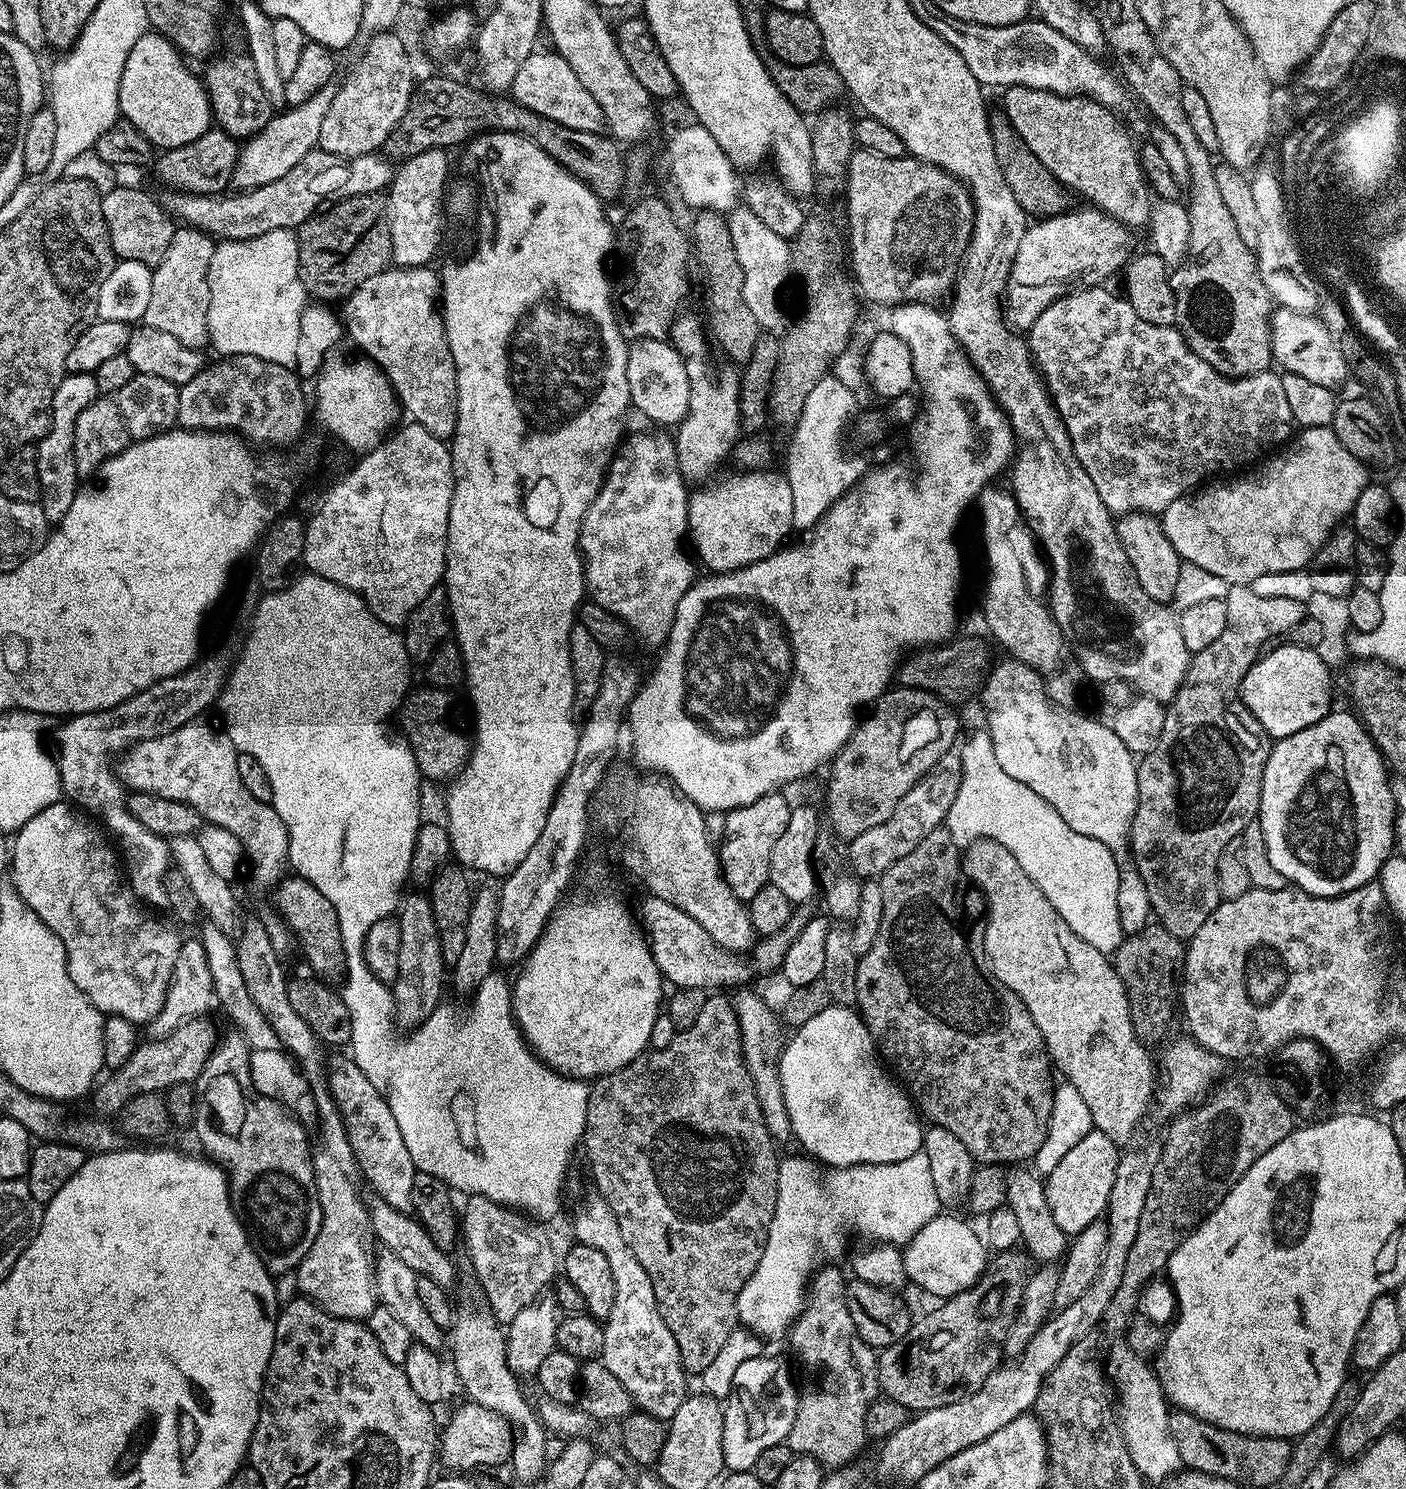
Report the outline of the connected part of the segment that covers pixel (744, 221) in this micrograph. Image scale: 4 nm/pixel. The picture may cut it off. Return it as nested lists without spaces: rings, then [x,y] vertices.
[[[737,206],[727,213],[730,226],[730,240],[734,242],[734,250],[738,250],[738,262],[742,265],[744,286],[742,294],[746,304],[758,318],[761,329],[768,334],[780,334],[785,331],[784,308],[780,305],[780,291],[793,279],[792,246],[783,240],[774,230],[763,224],[750,209]]]

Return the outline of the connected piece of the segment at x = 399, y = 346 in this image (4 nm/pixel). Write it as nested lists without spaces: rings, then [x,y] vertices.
[[[389,266],[384,271],[374,274],[374,278],[366,278],[366,282],[362,282],[362,286],[358,286],[346,297],[342,307],[342,328],[348,331],[350,339],[354,340],[367,355],[380,366],[381,372],[387,376],[392,384],[392,391],[396,393],[396,399],[399,407],[409,412],[411,423],[421,424],[426,430],[430,430],[430,434],[434,434],[438,439],[448,442],[456,435],[456,371],[454,370],[454,358],[450,354],[450,346],[448,345],[448,330],[444,322],[441,309],[438,305],[441,303],[440,295],[441,277],[432,273],[431,267],[422,268],[402,268],[399,266]]]

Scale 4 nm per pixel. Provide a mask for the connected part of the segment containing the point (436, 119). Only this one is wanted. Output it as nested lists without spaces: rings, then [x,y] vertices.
[[[432,76],[421,84],[419,81],[415,85],[406,114],[402,114],[402,122],[398,122],[398,126],[390,134],[383,151],[392,158],[407,158],[430,148],[452,150],[455,144],[463,145],[471,141],[477,129],[516,132],[519,136],[527,136],[542,150],[546,150],[546,154],[550,154],[554,162],[574,174],[601,201],[616,200],[623,194],[626,188],[626,156],[625,153],[620,153],[621,145],[611,135],[570,130],[570,126],[562,126],[560,122],[554,122],[550,118],[541,118],[504,94],[493,95],[489,99],[492,101],[487,104],[480,100],[481,93],[472,84],[471,86],[460,80],[451,80],[448,76]]]

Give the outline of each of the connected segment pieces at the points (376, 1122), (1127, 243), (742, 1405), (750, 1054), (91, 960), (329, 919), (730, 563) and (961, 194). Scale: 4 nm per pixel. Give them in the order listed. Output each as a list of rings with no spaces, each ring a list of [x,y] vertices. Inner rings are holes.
[[[350,1058],[331,1061],[326,1072],[326,1083],[332,1094],[332,1100],[338,1106],[340,1116],[348,1131],[348,1141],[354,1150],[356,1166],[361,1177],[368,1179],[375,1195],[390,1202],[394,1210],[408,1214],[412,1212],[411,1188],[417,1170],[406,1142],[402,1142],[402,1130],[398,1130],[398,1121],[390,1114],[390,1106],[384,1101],[384,1095],[376,1089],[376,1084],[358,1070]]]
[[[1084,206],[1081,212],[1069,210],[1059,216],[1045,216],[1029,223],[1022,234],[1022,242],[1018,242],[1018,254],[1014,254],[1014,262],[1004,287],[1004,323],[1017,334],[1027,333],[1034,326],[1038,314],[1042,314],[1042,310],[1046,310],[1046,306],[1054,303],[1059,296],[1064,296],[1070,290],[1103,285],[1104,279],[1116,271],[1117,275],[1133,255],[1131,235],[1133,233],[1128,225],[1119,224],[1112,216],[1091,206]]]
[[[765,1354],[742,1362],[734,1373],[732,1388],[722,1404],[722,1454],[728,1472],[750,1472],[755,1459],[775,1444],[783,1444],[794,1426],[794,1414],[798,1410],[797,1385],[792,1385],[792,1372],[776,1356]]]
[[[744,986],[731,993],[732,1008],[736,1011],[740,1037],[742,1038],[742,1054],[746,1062],[746,1070],[754,1084],[758,1096],[758,1106],[762,1108],[762,1118],[768,1127],[773,1141],[789,1139],[792,1136],[790,1114],[786,1114],[786,1098],[782,1094],[780,1081],[780,1054],[782,1042],[778,1036],[778,1016],[772,1013],[772,1008],[756,992],[751,992],[751,987]]]
[[[71,803],[51,804],[46,806],[46,810],[42,810],[42,814],[34,814],[34,818],[30,818],[30,822],[26,822],[26,826],[22,826],[15,832],[14,839],[10,844],[11,872],[11,887],[16,889],[18,895],[26,902],[26,906],[30,906],[30,910],[34,910],[34,914],[38,914],[38,918],[42,918],[42,922],[46,922],[46,926],[50,926],[50,930],[54,930],[54,934],[58,934],[58,938],[66,950],[70,978],[75,986],[78,986],[78,990],[82,990],[86,994],[88,1001],[99,1012],[103,1012],[105,1017],[121,1016],[137,1026],[151,1024],[152,1019],[158,1014],[158,1010],[162,1010],[164,1005],[166,990],[170,986],[170,978],[174,974],[174,964],[178,962],[178,950],[182,943],[182,936],[179,936],[166,921],[151,916],[151,914],[156,914],[149,911],[142,901],[132,893],[132,889],[126,886],[125,881],[122,879],[122,864],[118,859],[117,849],[110,843],[109,837],[87,815],[77,811]]]
[[[295,874],[285,875],[284,879],[276,885],[274,895],[276,895],[277,908],[275,911],[292,931],[298,948],[304,951],[309,966],[313,968],[311,971],[320,978],[339,977],[344,967],[344,951],[334,906],[330,906],[330,902],[326,902],[326,897],[319,890],[314,890],[310,882]]]
[[[772,470],[737,471],[737,476],[728,476],[709,488],[700,488],[688,498],[688,536],[690,544],[696,547],[695,555],[705,564],[709,573],[733,572],[739,568],[749,568],[754,562],[762,562],[774,554],[794,532],[794,498],[790,495],[787,475]]]
[[[857,147],[855,151],[853,151],[852,157],[848,159],[848,173],[846,175],[846,189],[848,188],[848,240],[846,236],[846,244],[852,247],[852,270],[850,269],[851,275],[854,277],[855,287],[858,289],[859,295],[869,300],[872,304],[888,304],[887,306],[895,306],[897,304],[931,304],[935,305],[936,300],[943,301],[945,297],[951,293],[952,286],[956,282],[957,275],[960,271],[960,265],[963,261],[964,254],[968,250],[968,243],[972,241],[972,221],[974,219],[974,205],[972,203],[972,194],[968,191],[967,188],[964,187],[960,181],[955,180],[952,175],[946,170],[942,170],[938,166],[934,166],[933,164],[927,164],[926,162],[922,162],[921,160],[916,160],[913,156],[910,155],[902,155],[898,158],[882,158],[882,154],[874,154],[870,150],[866,150],[865,148]]]

